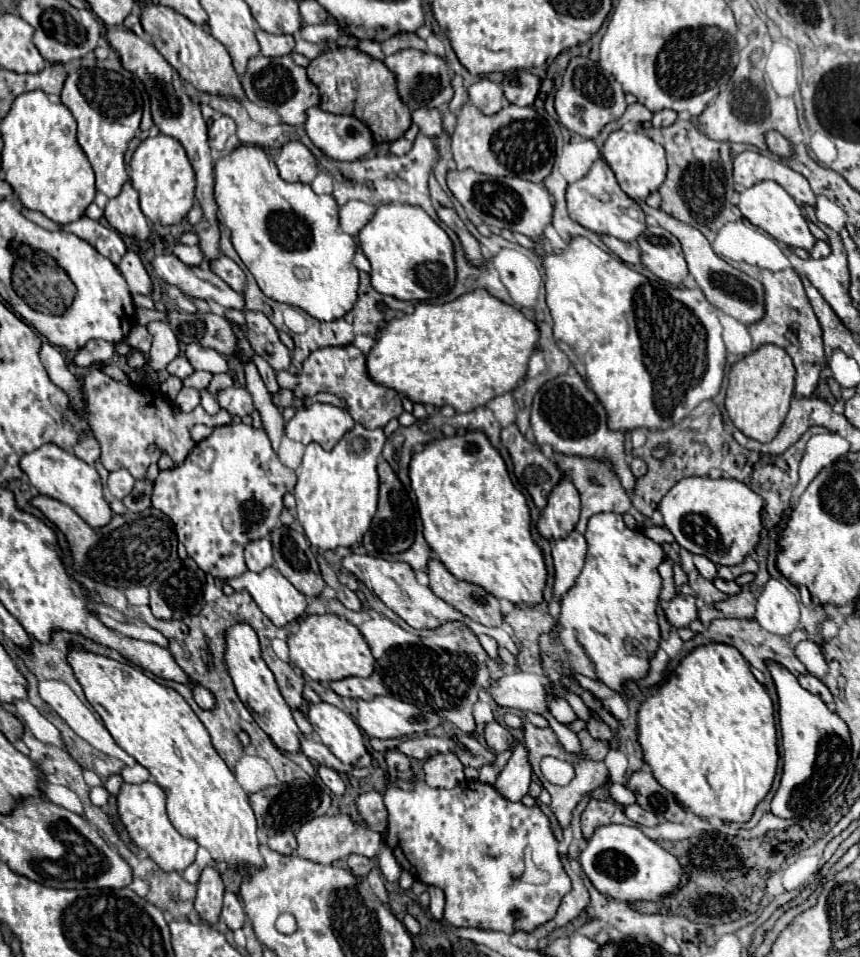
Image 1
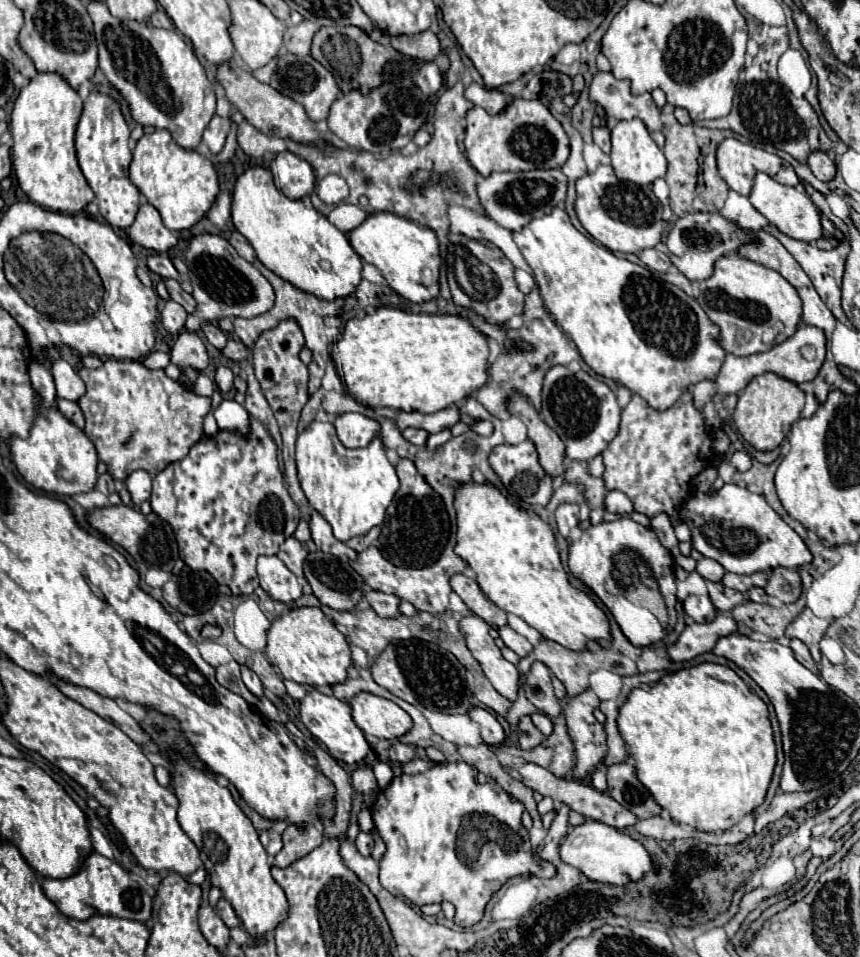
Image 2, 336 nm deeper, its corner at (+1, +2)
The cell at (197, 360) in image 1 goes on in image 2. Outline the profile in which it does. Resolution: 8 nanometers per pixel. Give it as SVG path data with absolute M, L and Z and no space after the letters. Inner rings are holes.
M228 337L228 341L226 341L226 345L224 345L224 349L220 351L226 359L232 359L232 361L242 361L242 359L246 359L246 357L250 357L250 349L246 349L238 339L234 339L234 337Z

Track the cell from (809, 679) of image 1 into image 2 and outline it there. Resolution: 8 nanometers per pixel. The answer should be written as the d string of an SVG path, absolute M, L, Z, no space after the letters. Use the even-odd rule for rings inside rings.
M792 639L790 641L790 649L794 651L794 655L796 655L796 659L806 667L806 669L810 669L812 673L818 673L818 669L816 669L816 663L814 663L814 659L812 659L812 655L810 655L810 651L808 651L808 647L800 641L800 639Z

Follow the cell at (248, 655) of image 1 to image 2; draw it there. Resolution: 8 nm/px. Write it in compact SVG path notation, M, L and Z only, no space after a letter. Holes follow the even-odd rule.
M241 665L241 677L246 687L258 697L262 699L264 697L263 685L259 677L250 669L244 665Z

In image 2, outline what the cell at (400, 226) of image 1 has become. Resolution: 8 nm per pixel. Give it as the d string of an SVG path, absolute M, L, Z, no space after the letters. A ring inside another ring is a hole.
M370 213L362 225L348 235L352 249L366 261L372 263L388 285L410 303L424 303L438 295L438 267L440 251L436 233L430 227L422 227L396 213Z

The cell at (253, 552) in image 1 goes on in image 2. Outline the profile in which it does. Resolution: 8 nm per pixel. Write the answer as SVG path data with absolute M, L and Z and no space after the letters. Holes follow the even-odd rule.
M288 537L288 539L280 545L278 557L280 557L280 561L282 561L296 577L302 577L302 563L304 563L304 559L306 559L306 551L304 551L304 547L302 547L300 541L296 541L294 537Z

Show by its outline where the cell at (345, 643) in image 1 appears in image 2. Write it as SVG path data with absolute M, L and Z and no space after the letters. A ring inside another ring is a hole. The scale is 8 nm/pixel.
M318 607L292 609L284 617L276 617L268 629L266 655L284 679L304 685L338 685L346 681L346 671L352 665L350 643Z

